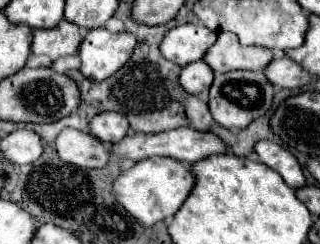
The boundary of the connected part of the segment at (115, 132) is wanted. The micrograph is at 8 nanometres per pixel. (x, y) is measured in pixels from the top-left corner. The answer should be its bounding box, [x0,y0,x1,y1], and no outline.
[91,112,129,144]

